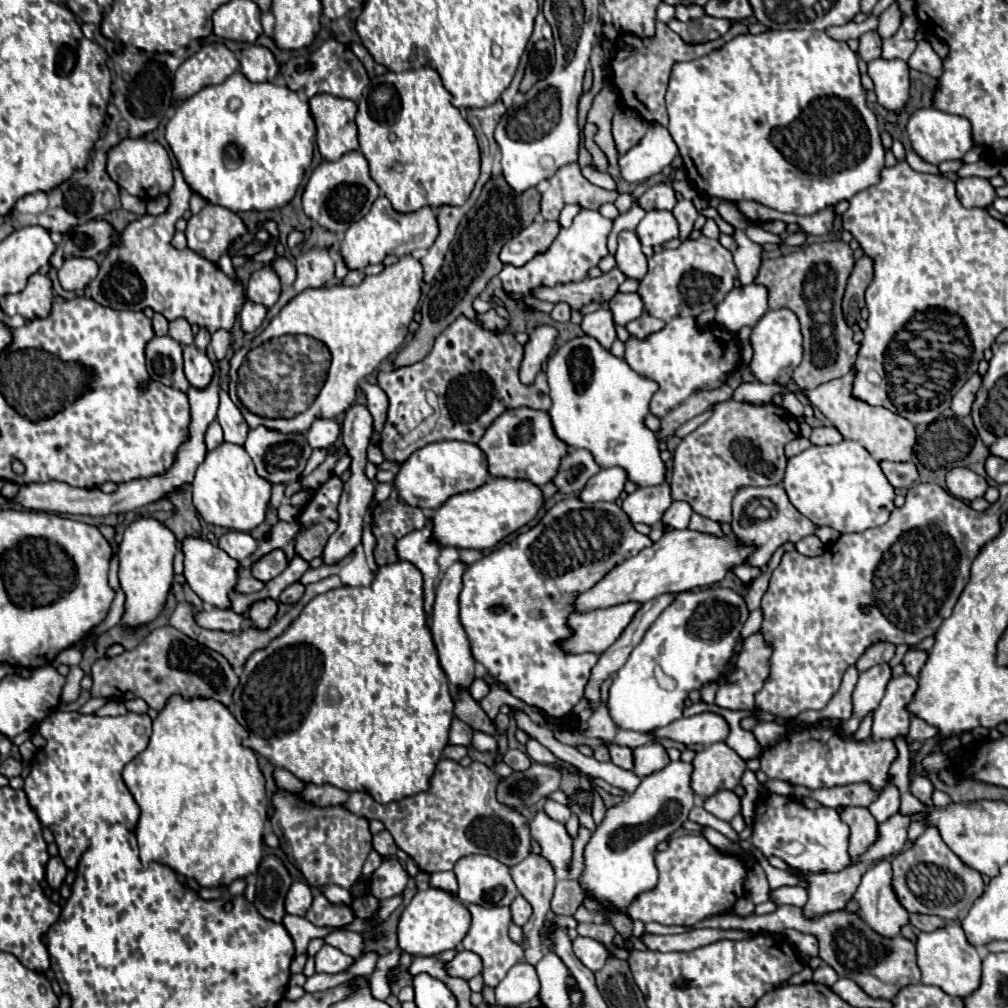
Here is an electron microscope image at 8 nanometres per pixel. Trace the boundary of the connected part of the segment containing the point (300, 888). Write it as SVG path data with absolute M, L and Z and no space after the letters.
M294 882L290 886L290 892L286 894L286 912L288 914L296 914L296 916L304 916L306 910L312 904L312 890L308 884L304 882Z

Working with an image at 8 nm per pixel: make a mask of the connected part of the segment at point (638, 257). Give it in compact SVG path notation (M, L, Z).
M622 230L618 234L618 250L616 250L616 262L620 272L626 278L634 278L634 280L642 280L642 276L648 270L646 264L646 256L640 248L640 240L636 236L636 232L630 230Z

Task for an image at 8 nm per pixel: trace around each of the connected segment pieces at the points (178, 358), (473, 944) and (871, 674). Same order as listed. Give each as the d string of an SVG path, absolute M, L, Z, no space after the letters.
M154 336L146 344L146 366L152 380L182 392L188 390L190 384L182 370L182 348L170 336Z
M468 904L468 910L472 914L472 924L470 924L470 930L466 934L466 938L462 940L462 946L466 950L472 950L476 952L482 962L484 962L484 984L490 986L490 988L496 988L498 982L506 976L506 972L518 964L520 960L524 960L524 954L522 954L522 948L520 944L516 944L514 940L510 940L508 936L508 926L510 926L510 908L502 906L502 908L482 908L478 904Z
M880 664L880 666L866 670L866 672L860 672L858 684L852 692L852 716L842 724L842 732L846 732L846 736L854 736L860 722L872 710L878 708L890 678L892 678L892 674L890 674L888 664Z

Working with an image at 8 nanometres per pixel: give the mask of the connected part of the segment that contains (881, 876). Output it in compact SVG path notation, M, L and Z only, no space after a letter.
M888 860L876 862L858 884L854 900L860 904L866 924L880 936L898 936L900 928L910 922L908 912L896 900L892 886L892 866Z

